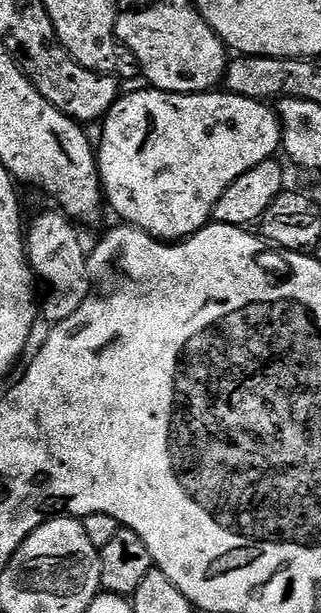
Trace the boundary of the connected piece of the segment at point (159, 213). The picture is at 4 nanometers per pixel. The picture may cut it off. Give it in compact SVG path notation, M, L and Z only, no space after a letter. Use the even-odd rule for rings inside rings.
M143 88L136 90L133 94L121 93L114 105L109 108L108 113L102 119L100 130L100 142L98 138L98 165L100 168L100 185L104 192L107 205L110 210L117 214L117 219L123 220L127 225L137 226L140 230L145 230L151 238L158 238L161 242L173 243L183 242L192 234L197 234L199 230L205 229L212 222L212 213L222 200L222 192L238 180L238 176L246 176L250 168L258 164L269 161L273 157L275 150L279 151L282 146L282 131L280 129L280 119L271 105L263 101L238 96L227 92L209 92L206 94L171 94L165 90L155 88Z

